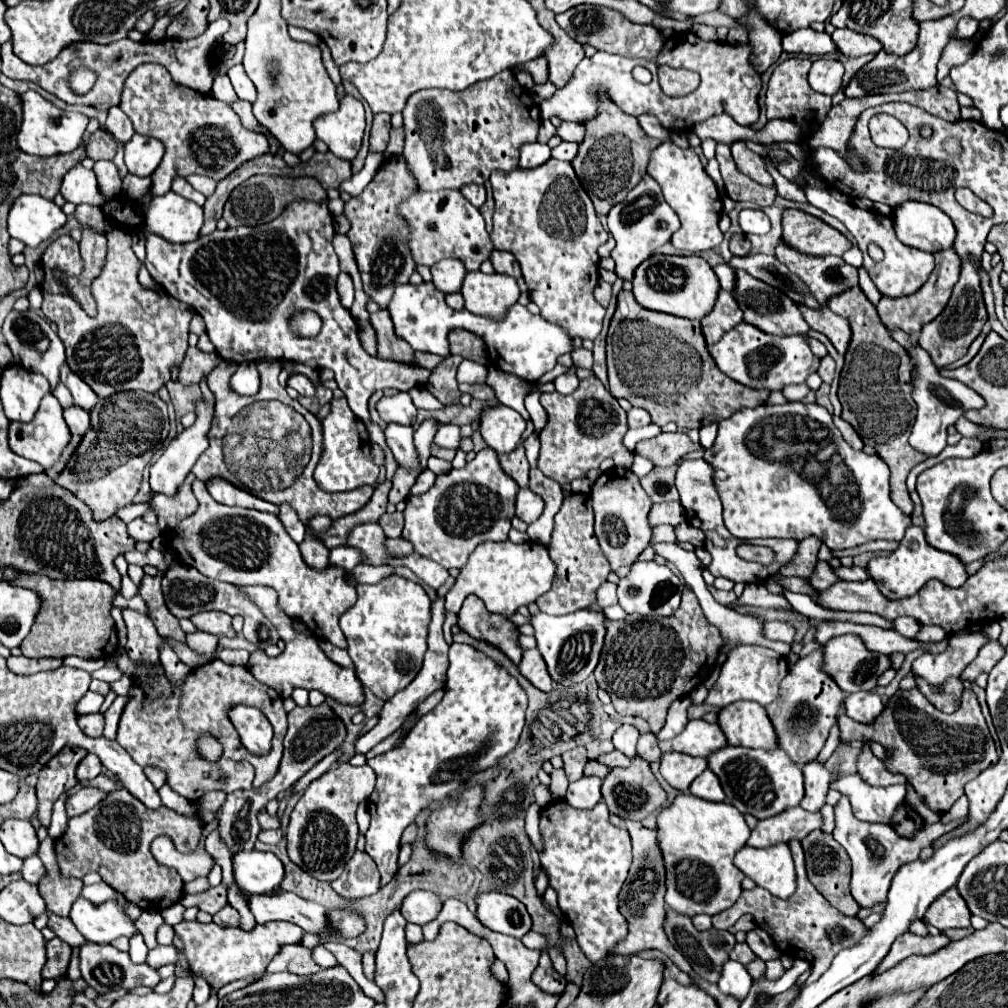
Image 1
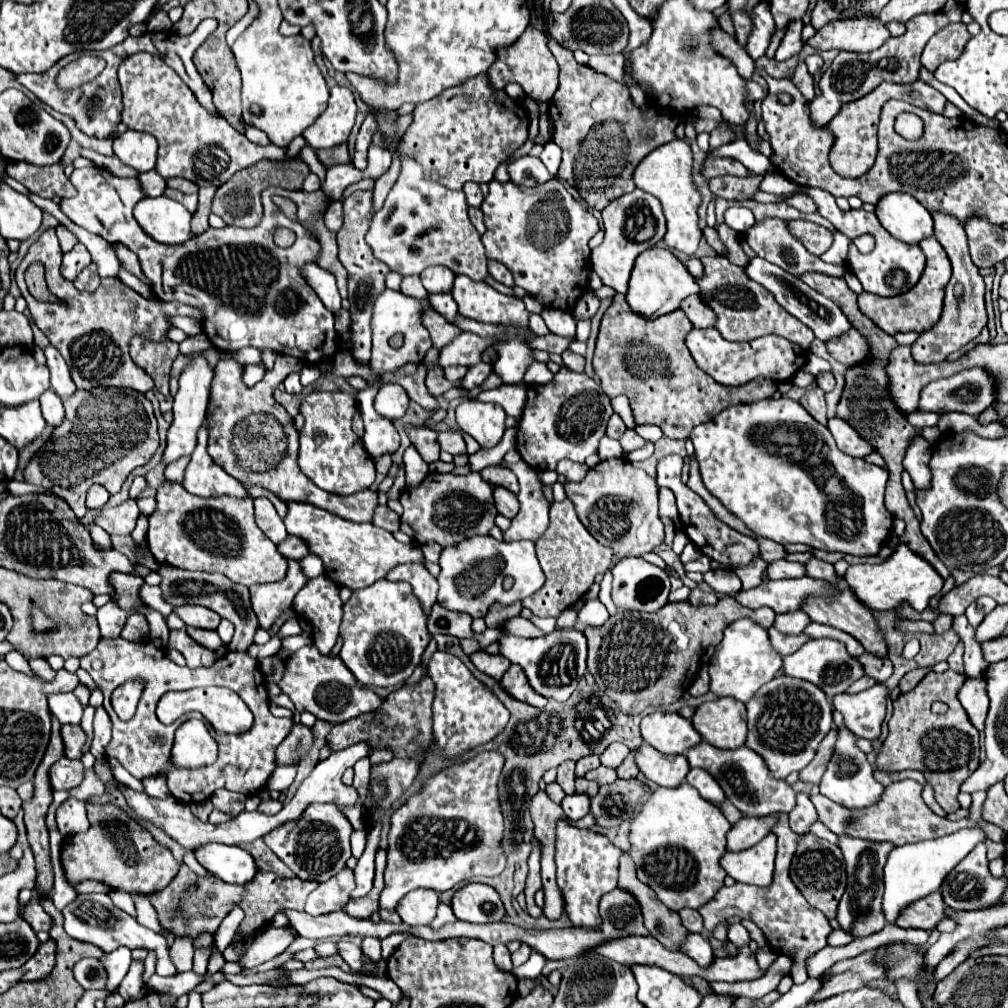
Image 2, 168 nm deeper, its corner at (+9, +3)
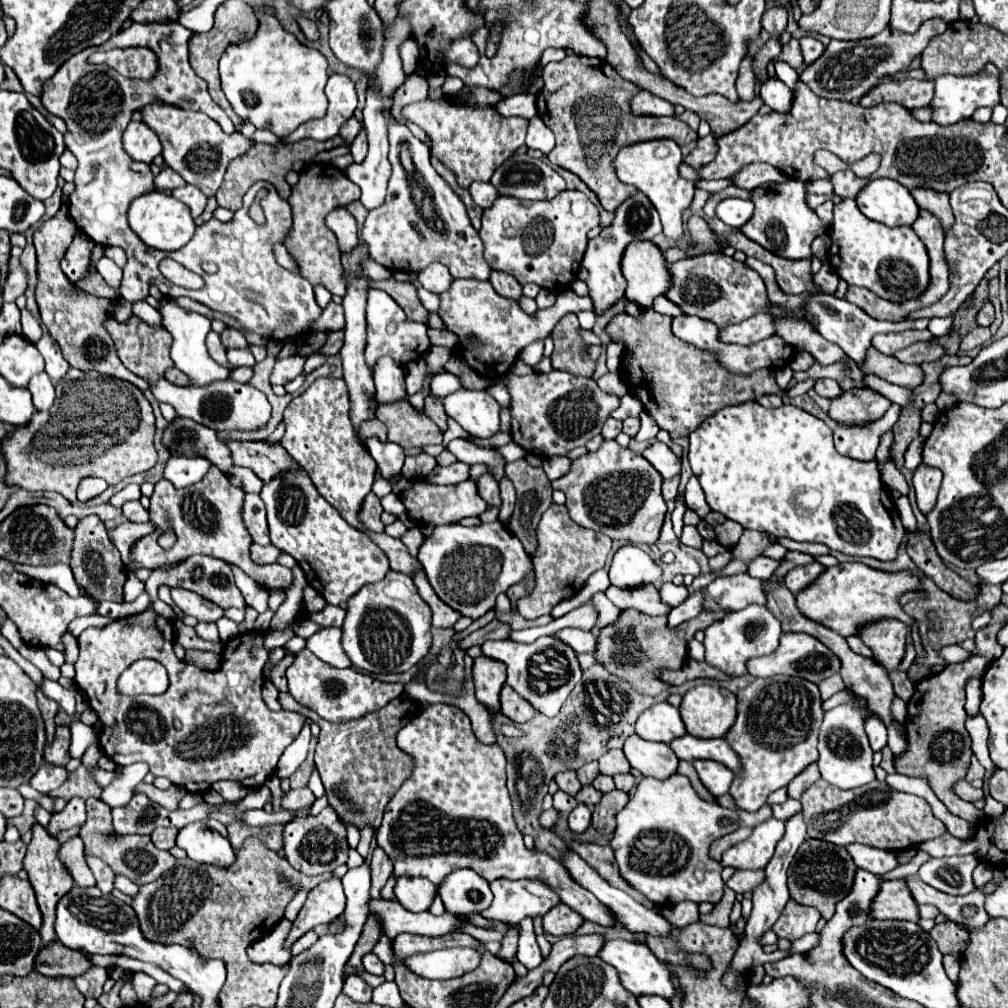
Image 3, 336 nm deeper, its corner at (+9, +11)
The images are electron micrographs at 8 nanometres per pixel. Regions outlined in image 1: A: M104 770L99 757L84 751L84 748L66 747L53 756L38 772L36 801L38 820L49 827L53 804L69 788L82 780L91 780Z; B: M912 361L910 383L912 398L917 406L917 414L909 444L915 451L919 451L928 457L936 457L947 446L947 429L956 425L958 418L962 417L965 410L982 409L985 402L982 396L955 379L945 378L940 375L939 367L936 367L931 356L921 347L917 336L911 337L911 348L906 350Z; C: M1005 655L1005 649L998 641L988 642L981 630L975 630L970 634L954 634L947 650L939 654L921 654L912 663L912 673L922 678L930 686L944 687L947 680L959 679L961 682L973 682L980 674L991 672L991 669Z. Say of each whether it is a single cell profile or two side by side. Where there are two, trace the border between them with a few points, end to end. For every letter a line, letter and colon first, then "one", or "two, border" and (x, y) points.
A: two, border (87, 752), (75, 769), (78, 781)
B: one
C: two, border (987, 641), (978, 650), (977, 655), (962, 670), (958, 676), (959, 678)

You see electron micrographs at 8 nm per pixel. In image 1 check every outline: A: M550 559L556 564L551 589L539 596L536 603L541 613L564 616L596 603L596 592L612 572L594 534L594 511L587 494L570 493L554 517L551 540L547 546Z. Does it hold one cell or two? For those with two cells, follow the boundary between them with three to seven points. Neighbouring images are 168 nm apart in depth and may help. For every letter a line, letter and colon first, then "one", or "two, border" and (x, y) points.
A: one

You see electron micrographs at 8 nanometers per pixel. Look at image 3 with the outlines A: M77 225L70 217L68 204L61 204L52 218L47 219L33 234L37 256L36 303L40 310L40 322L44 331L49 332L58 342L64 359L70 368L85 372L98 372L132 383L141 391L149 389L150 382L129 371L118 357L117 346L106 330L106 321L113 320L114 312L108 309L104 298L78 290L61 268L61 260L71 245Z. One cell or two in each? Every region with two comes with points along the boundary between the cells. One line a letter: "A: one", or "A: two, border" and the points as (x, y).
A: one

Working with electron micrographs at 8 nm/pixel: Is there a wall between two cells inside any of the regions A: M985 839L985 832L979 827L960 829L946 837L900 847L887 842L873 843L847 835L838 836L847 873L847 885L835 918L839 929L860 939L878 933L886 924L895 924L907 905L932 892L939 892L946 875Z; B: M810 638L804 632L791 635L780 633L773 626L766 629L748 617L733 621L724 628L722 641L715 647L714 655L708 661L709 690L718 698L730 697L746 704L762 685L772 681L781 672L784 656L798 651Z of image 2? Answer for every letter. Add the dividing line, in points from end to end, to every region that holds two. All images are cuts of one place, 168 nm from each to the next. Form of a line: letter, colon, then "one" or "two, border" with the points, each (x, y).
A: two, border (894, 845), (887, 855), (882, 870), (883, 891), (881, 908), (882, 915), (887, 923)
B: two, border (767, 629), (771, 645), (783, 657)

